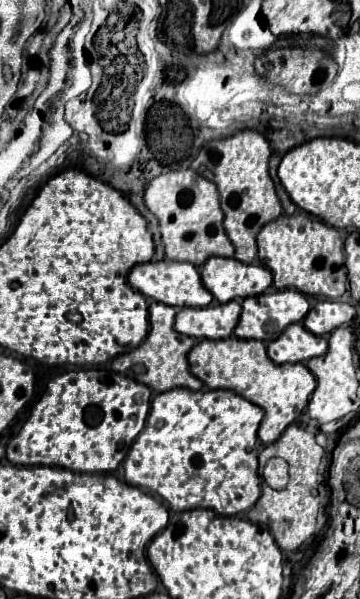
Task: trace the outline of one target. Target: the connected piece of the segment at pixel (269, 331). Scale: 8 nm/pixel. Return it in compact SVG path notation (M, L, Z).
M284 288L278 292L270 292L270 294L266 292L260 296L250 296L250 298L242 300L242 314L240 314L234 334L238 338L248 338L248 340L254 338L254 340L268 342L268 340L278 338L278 334L282 334L282 330L286 330L288 324L300 322L308 314L308 310L310 310L310 304L308 304L306 296L292 288Z

